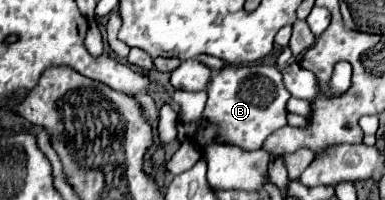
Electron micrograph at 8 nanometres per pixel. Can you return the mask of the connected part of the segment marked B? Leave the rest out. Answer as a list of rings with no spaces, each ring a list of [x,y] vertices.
[[[227,65],[221,69],[213,79],[213,85],[209,83],[209,101],[205,111],[201,113],[197,121],[197,131],[193,135],[193,143],[197,145],[199,151],[203,151],[207,145],[219,143],[219,145],[237,145],[241,149],[261,149],[265,139],[287,125],[287,101],[289,101],[289,91],[283,85],[283,75],[271,65]]]

